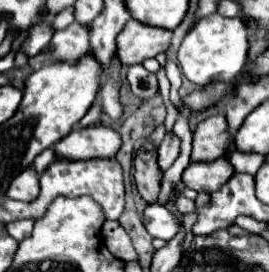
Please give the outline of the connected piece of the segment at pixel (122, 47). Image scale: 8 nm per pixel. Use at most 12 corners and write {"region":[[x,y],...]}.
{"region":[[128,20],[116,38],[122,64],[170,48],[172,32]]}

